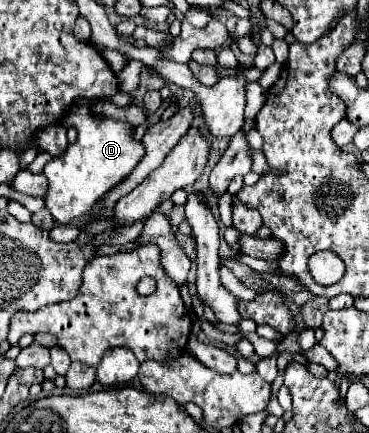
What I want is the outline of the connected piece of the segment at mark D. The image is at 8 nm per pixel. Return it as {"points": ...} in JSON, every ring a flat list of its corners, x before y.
{"points":[[74,107,68,115,68,125,78,129,78,141,68,145,66,153,54,157,46,167,44,175,48,177,48,195,46,207,58,223,68,225,76,219,94,215,94,205,114,189,124,177,132,173,132,169,144,157,142,141,134,139,134,125,116,121,116,119,98,119,90,113,88,107]]}

